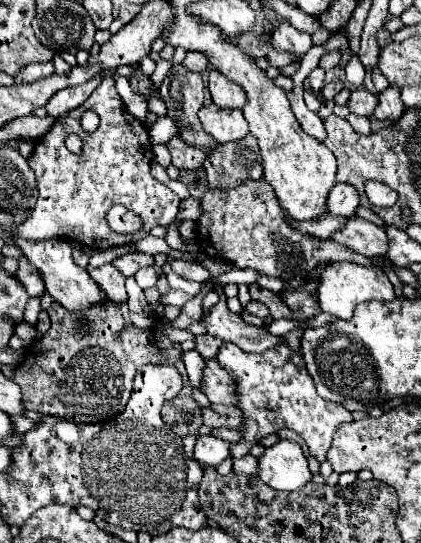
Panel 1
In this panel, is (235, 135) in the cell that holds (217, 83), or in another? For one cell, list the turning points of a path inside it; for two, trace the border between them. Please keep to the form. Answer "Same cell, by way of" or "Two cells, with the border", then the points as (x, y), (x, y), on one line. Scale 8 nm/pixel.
Two cells, with the border (213, 104), (217, 105), (219, 108), (242, 110)

